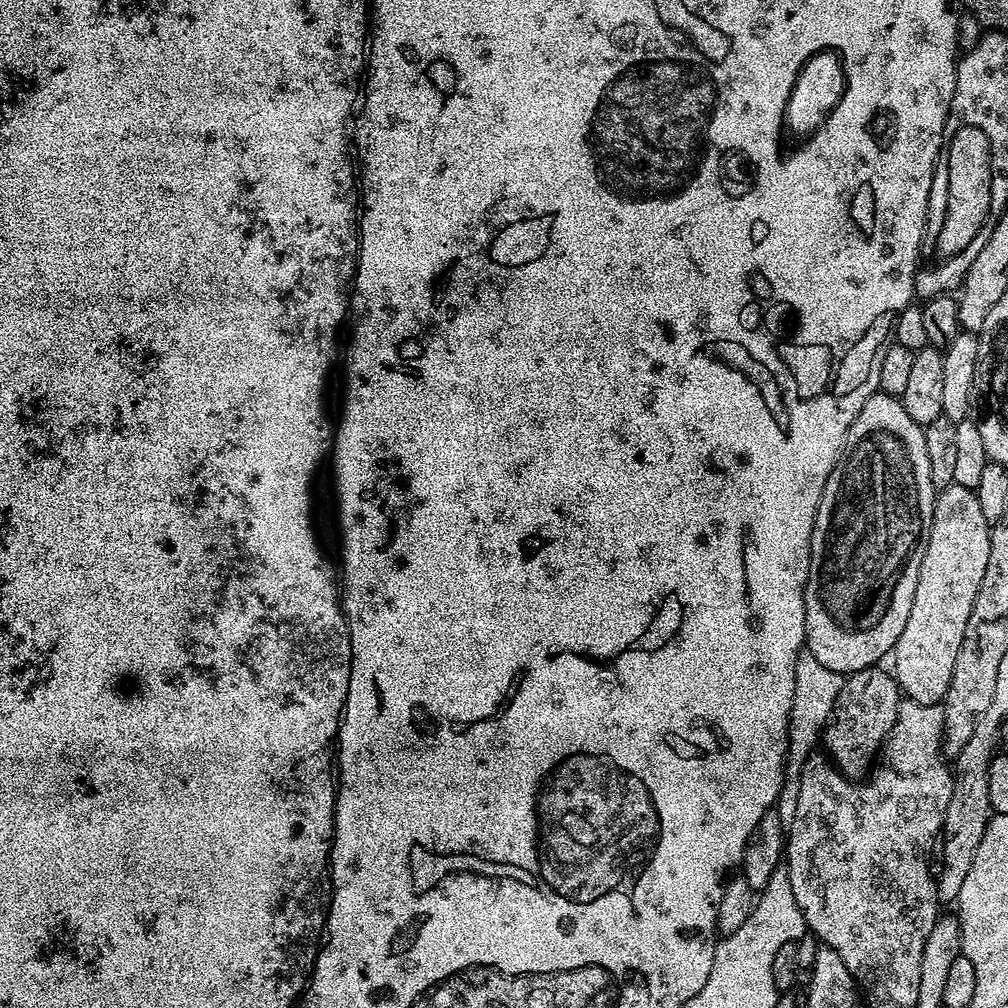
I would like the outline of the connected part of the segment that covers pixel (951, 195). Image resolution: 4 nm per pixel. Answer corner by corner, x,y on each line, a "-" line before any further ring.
966,124
957,127
957,129
957,132
953,136
951,133
950,139
946,144
946,160
948,156
948,189
944,192
944,221
941,222
940,229
936,232
936,248
941,252
939,255
944,258
956,256
962,250
971,248
974,238
985,231
986,225
992,216
992,211
990,210
990,194
992,193
992,151
990,150
990,142
986,138
983,128
975,128
973,124

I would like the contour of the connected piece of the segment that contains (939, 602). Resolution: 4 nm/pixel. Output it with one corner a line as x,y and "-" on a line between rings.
957,484
937,491
932,525
928,529
930,538
923,545
924,556
919,557
914,606
910,606
906,630
902,630
894,649
894,675
907,699
923,704
940,704
950,690
950,678
970,622
970,610
986,574
992,533
982,515
982,506
978,506
975,491

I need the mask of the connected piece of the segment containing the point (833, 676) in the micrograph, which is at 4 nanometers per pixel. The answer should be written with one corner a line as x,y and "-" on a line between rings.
802,654
794,666
794,706
790,706
790,722
788,723
788,759
786,761
787,783
780,792
778,813
781,822
787,826
794,818
794,810
798,806
798,786
800,771
809,756
817,751
822,740
822,729
827,726
830,714
834,710
834,702
842,690
845,677
841,673
822,666
818,658

